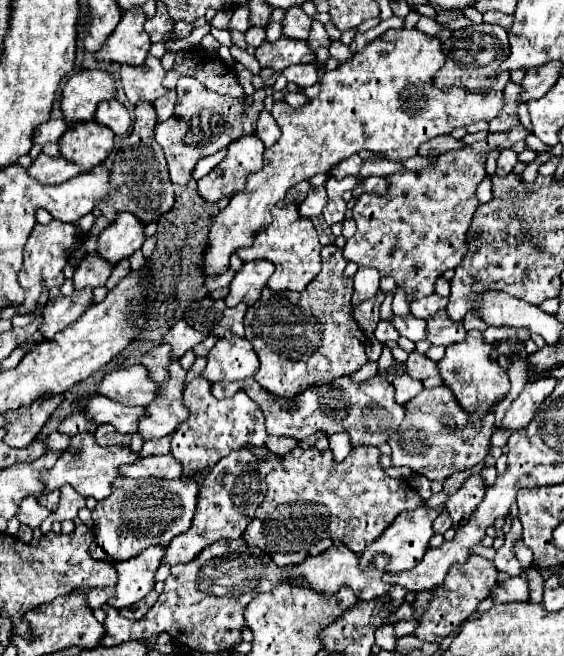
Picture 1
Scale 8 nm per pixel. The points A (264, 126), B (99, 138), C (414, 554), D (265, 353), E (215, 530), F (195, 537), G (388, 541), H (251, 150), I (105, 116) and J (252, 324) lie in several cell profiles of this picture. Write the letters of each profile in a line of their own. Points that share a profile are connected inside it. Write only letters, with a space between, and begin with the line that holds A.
A
B
C G
D J
E F
H
I

